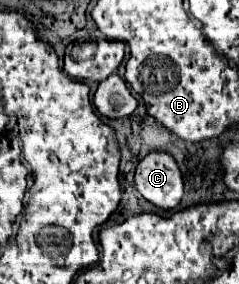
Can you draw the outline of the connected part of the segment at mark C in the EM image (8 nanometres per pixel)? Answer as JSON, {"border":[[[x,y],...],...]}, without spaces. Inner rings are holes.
{"border":[[[150,153],[136,167],[138,193],[158,209],[174,209],[184,191],[182,173],[168,153]]]}

